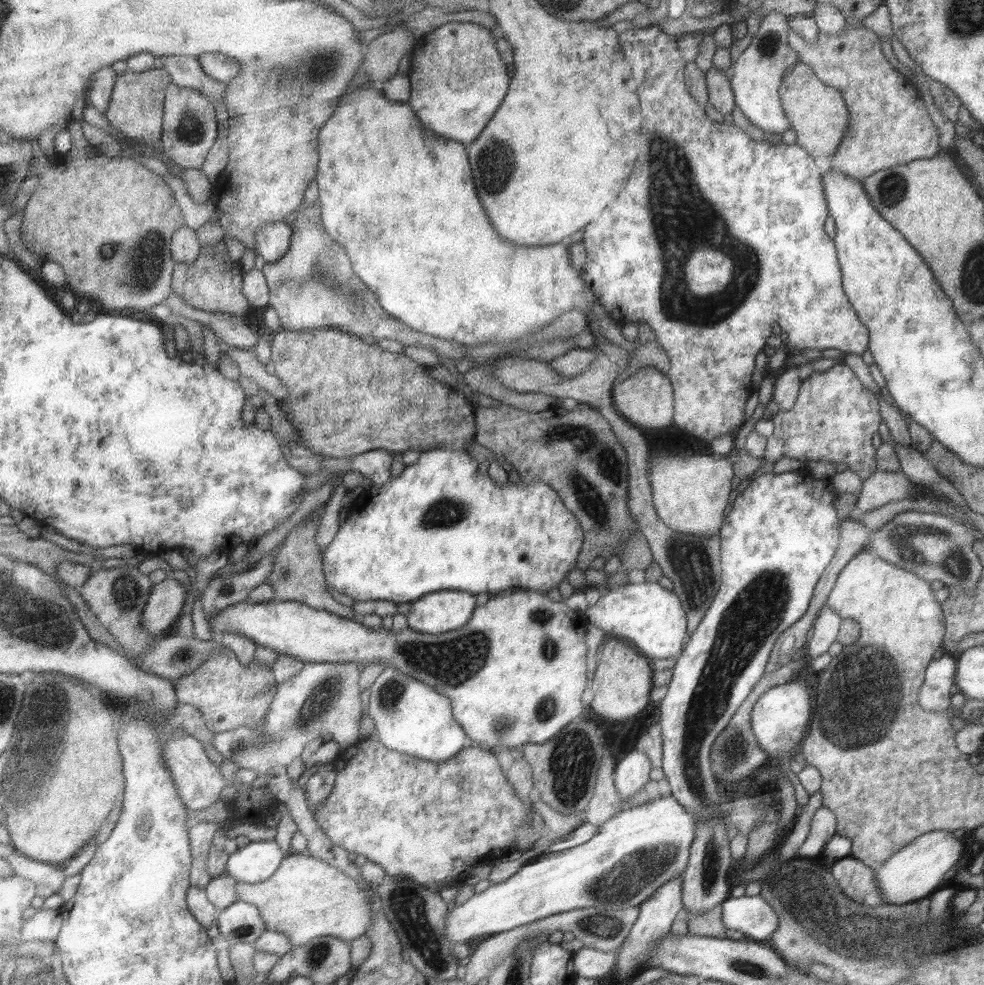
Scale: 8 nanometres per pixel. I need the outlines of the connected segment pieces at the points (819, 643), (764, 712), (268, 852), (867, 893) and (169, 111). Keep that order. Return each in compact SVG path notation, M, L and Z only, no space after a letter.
M824 605L811 628L810 637L806 644L808 655L814 658L828 652L828 648L838 638L842 621L842 617L832 607Z
M790 680L780 686L773 686L759 696L751 713L751 727L760 747L771 757L782 758L788 752L795 753L794 746L803 742L806 725L813 716L814 688L806 686L804 680Z
M277 839L253 841L231 855L228 874L242 882L263 883L275 876L286 857Z
M852 856L837 859L830 871L838 881L838 887L852 901L871 908L888 903L880 894L874 870L861 860Z
M173 83L167 91L163 150L180 167L202 169L220 136L216 103L200 90Z

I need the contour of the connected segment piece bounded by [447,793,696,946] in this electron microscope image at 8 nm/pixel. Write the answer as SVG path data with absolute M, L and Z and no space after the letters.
M667 793L651 803L642 803L637 807L622 809L605 824L598 828L596 835L586 843L544 854L538 860L530 862L514 877L496 884L491 884L486 891L475 893L465 903L447 915L447 934L455 944L469 945L470 940L483 936L503 934L556 914L570 912L578 908L595 907L599 910L622 910L630 906L640 906L655 893L664 882L681 876L688 866L689 847L696 836L696 815L690 814L680 802Z

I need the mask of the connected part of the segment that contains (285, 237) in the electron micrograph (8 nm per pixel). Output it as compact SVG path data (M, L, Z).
M270 222L259 231L258 251L266 262L282 260L292 246L294 228L288 222Z

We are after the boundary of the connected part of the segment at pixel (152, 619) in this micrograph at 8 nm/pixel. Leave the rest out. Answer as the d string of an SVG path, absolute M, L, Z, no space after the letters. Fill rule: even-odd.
M172 577L161 583L155 583L155 589L144 612L144 627L156 636L163 636L166 630L178 622L184 614L188 602L188 588L180 580Z

